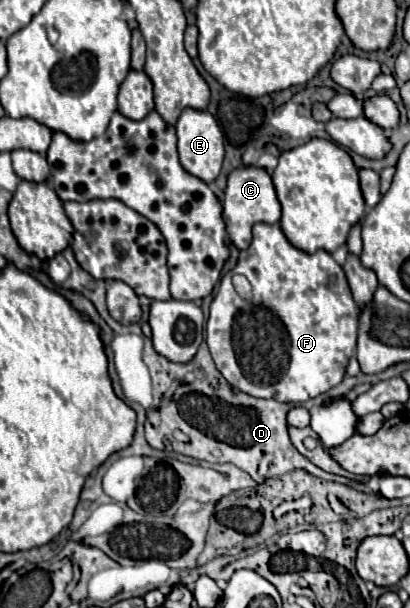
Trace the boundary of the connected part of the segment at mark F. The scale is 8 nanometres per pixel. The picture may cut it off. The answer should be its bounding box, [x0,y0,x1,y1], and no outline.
[207,224,359,404]

